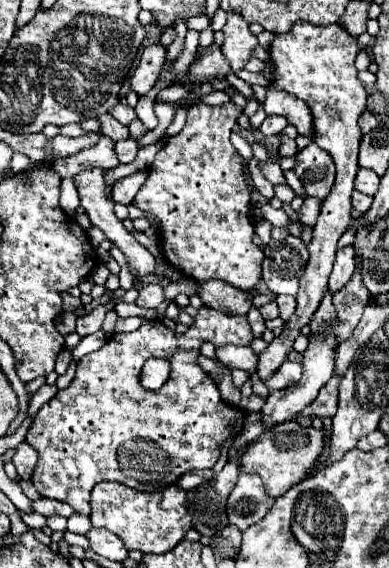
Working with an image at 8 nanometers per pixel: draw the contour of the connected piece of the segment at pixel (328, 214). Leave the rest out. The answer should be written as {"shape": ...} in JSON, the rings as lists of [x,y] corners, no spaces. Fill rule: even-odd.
{"shape":[[[298,21],[290,33],[276,35],[270,45],[270,57],[276,73],[276,79],[272,85],[308,103],[314,115],[314,143],[332,155],[336,163],[336,183],[330,195],[322,203],[318,225],[314,227],[314,239],[308,245],[310,259],[300,281],[300,291],[296,295],[298,299],[296,313],[292,315],[292,319],[286,321],[284,333],[278,335],[258,359],[258,377],[262,381],[272,377],[278,371],[278,367],[288,359],[288,353],[292,351],[296,337],[286,337],[286,333],[292,331],[292,335],[296,335],[300,327],[310,323],[314,311],[318,309],[322,295],[328,287],[328,275],[332,271],[336,243],[340,235],[348,229],[352,219],[350,195],[354,191],[354,177],[358,173],[358,145],[362,137],[358,119],[366,109],[366,91],[364,91],[364,85],[358,81],[356,77],[358,71],[354,67],[354,57],[358,51],[360,51],[360,45],[356,37],[352,37],[338,23],[318,27],[318,25]]]}

